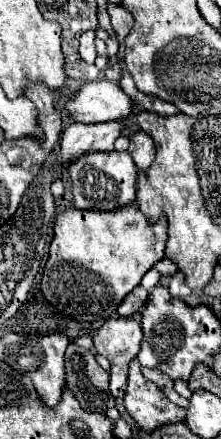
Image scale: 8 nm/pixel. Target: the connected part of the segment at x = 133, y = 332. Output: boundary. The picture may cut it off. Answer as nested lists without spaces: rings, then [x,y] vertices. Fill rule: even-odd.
[[[110,318],[94,334],[94,348],[112,364],[110,368],[110,392],[114,398],[124,396],[128,382],[128,362],[138,356],[142,342],[142,330],[136,320]]]

